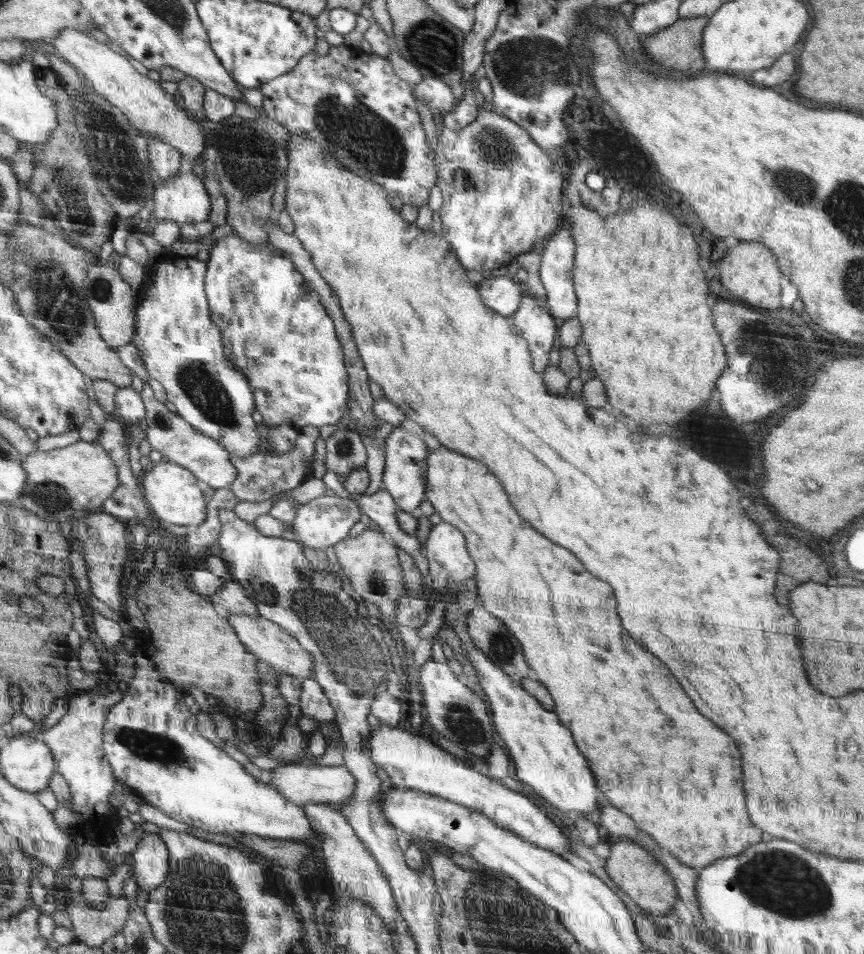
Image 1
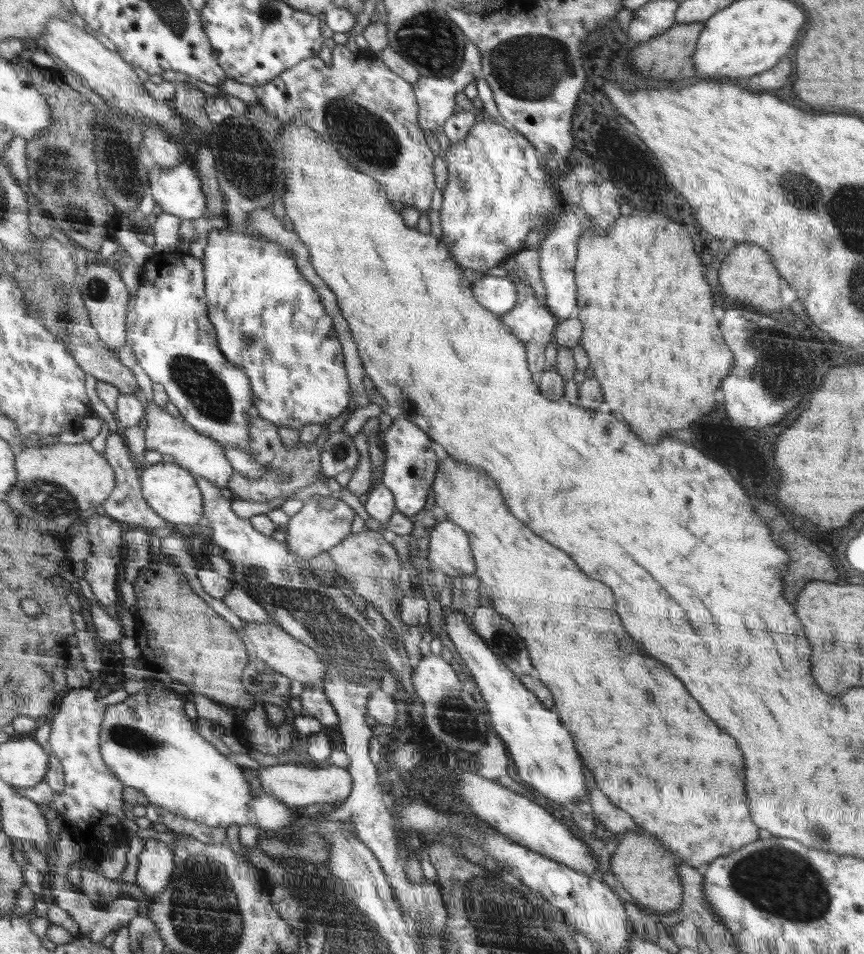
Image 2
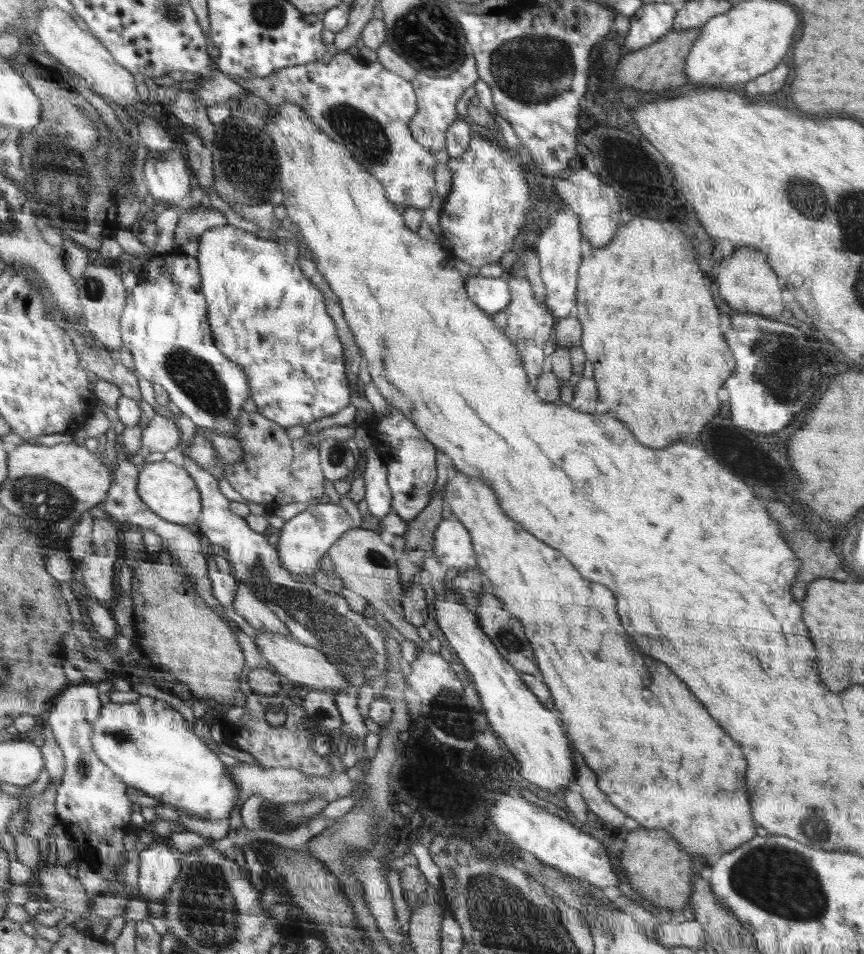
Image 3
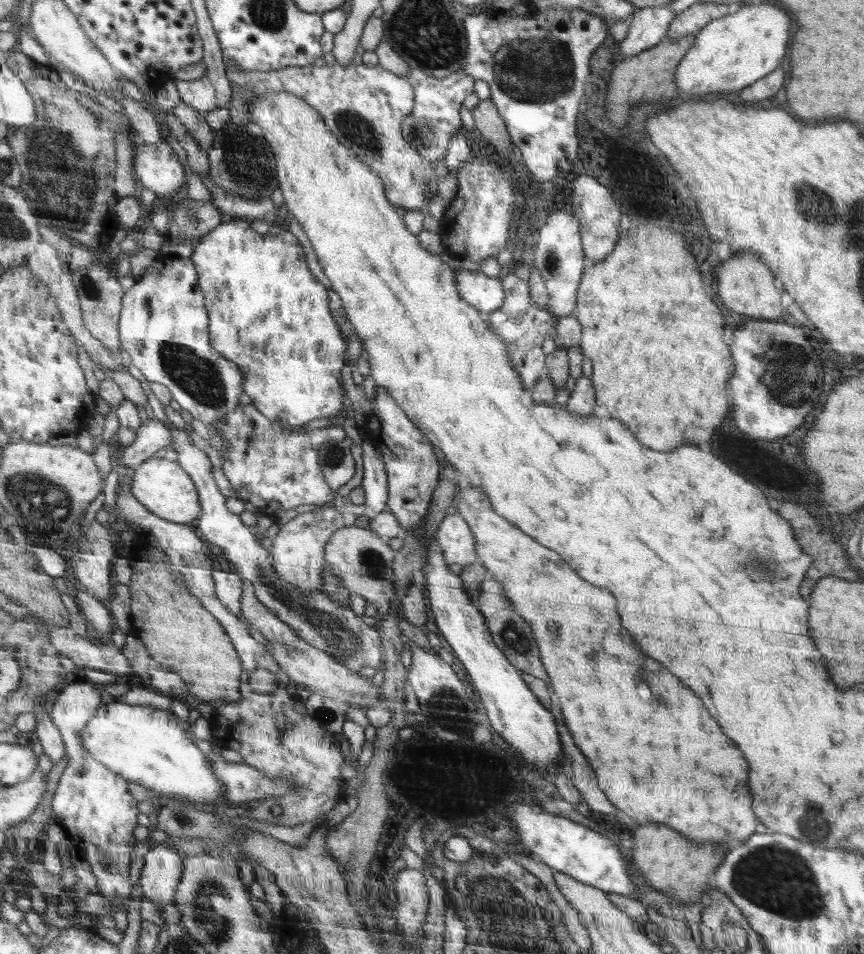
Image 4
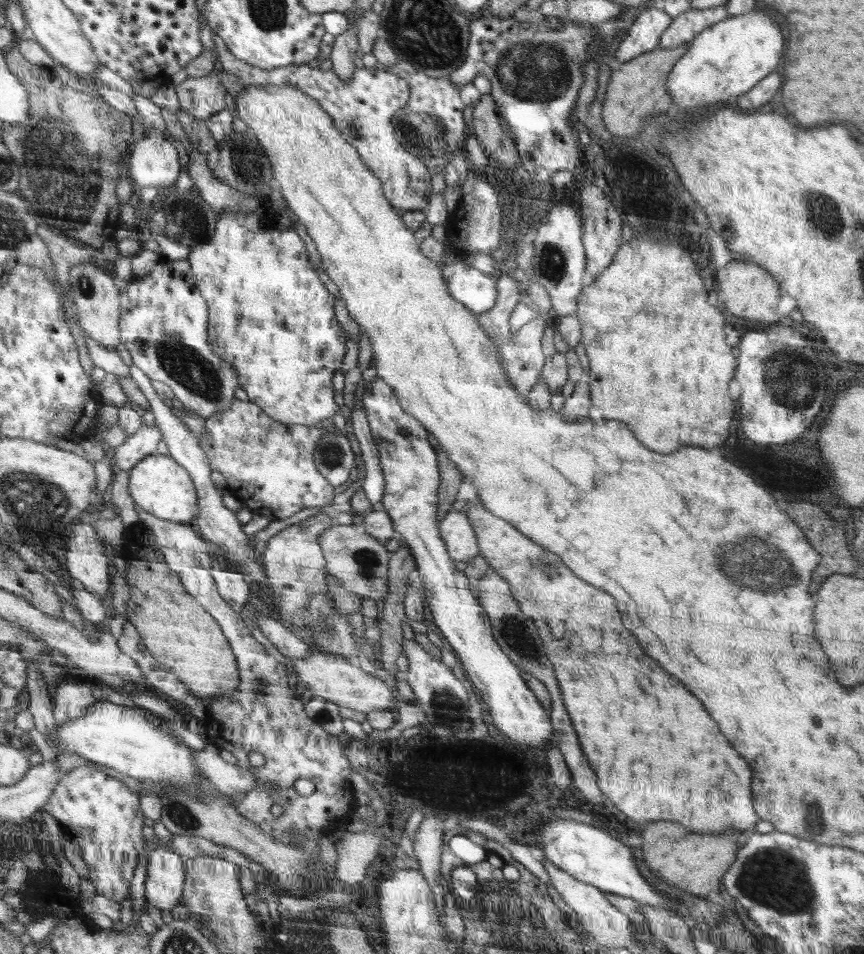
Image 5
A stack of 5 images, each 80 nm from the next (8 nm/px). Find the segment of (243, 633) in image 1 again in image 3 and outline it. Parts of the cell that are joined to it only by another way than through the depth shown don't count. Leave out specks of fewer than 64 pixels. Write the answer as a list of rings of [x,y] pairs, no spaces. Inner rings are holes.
[[[255,632],[258,649],[261,656],[270,662],[272,671],[279,676],[288,678],[291,682],[300,686],[310,687],[311,689],[324,690],[334,696],[341,688],[346,688],[348,680],[340,673],[337,666],[328,660],[324,653],[309,645],[304,645],[300,640],[286,637],[278,633]]]

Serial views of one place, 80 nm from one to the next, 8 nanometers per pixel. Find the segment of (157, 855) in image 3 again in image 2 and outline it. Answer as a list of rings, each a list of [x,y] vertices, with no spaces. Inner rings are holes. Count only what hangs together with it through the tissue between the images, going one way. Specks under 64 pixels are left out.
[[[146,839],[144,848],[139,854],[138,862],[134,882],[137,895],[151,899],[157,894],[161,894],[175,871],[172,850],[162,841]]]

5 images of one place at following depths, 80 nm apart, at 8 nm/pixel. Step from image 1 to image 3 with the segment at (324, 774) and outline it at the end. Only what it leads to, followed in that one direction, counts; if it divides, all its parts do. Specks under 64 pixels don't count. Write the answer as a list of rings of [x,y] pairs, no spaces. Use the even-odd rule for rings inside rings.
[[[240,763],[228,767],[228,773],[234,777],[234,781],[241,786],[240,795],[237,798],[237,803],[232,812],[230,812],[230,829],[239,829],[244,826],[241,816],[241,808],[244,802],[253,794],[262,796],[265,802],[268,803],[295,803],[307,801],[318,797],[324,797],[329,802],[349,796],[354,790],[354,786],[348,778],[347,774],[340,772],[330,773],[326,776],[308,777],[302,771],[294,768],[270,768],[262,769],[258,765]]]

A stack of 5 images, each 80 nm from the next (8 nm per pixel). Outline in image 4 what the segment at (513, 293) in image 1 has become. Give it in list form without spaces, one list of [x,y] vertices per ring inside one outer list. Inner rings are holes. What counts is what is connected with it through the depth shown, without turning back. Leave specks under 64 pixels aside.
[[[454,268],[454,271],[458,293],[466,303],[473,305],[484,315],[503,305],[506,295],[500,278],[487,275],[482,270]]]

